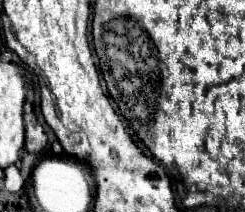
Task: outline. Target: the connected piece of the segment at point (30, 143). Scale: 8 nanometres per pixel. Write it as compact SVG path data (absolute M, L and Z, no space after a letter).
M30 104L24 106L24 122L26 122L26 150L28 152L42 152L48 144L48 134L38 124L36 114Z

